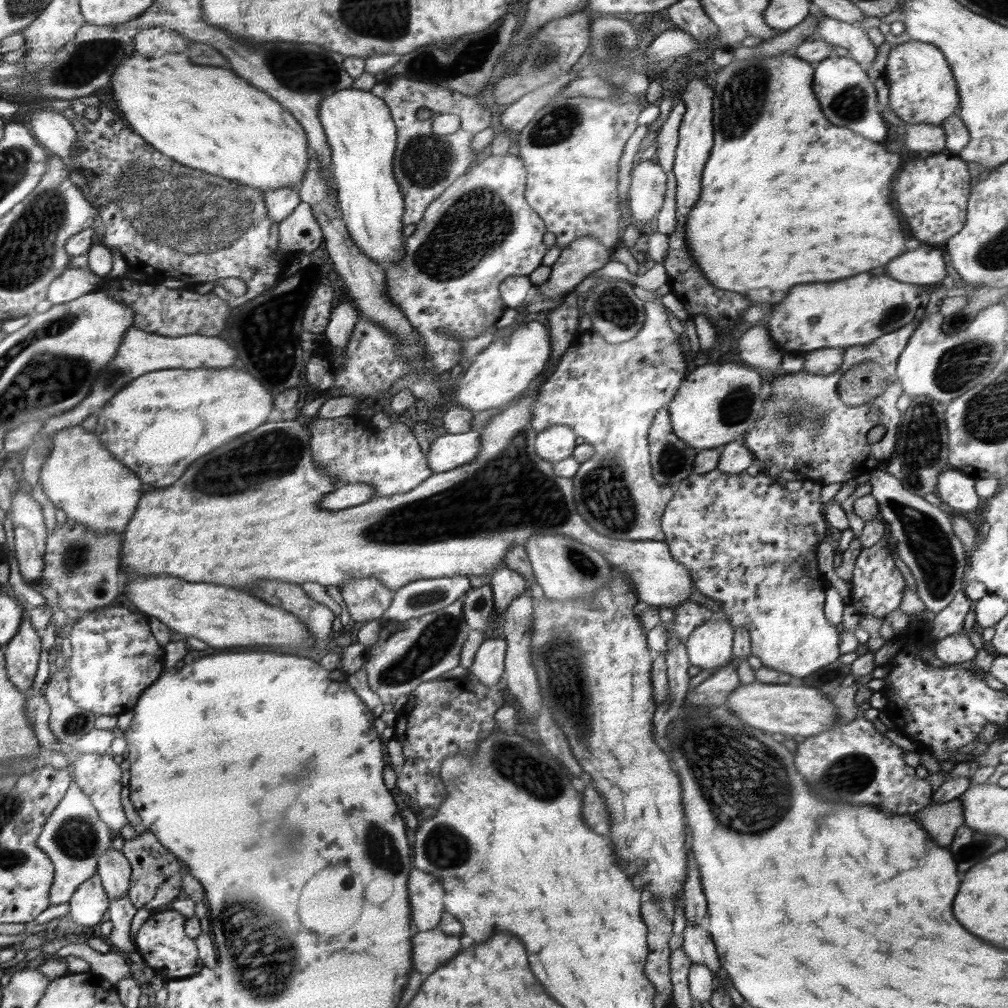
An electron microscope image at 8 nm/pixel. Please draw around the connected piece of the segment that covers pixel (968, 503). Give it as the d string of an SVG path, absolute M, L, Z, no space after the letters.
M945 468L937 479L940 499L949 504L956 512L970 512L982 507L975 490L975 481L959 469Z

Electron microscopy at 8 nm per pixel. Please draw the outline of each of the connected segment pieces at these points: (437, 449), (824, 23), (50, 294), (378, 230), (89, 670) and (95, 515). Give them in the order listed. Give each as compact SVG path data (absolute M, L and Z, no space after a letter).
M478 430L462 434L446 434L435 438L428 452L427 465L434 474L470 463L482 452Z
M822 17L815 30L815 37L823 38L834 47L842 46L853 59L865 67L872 66L876 47L870 42L867 31L858 24L847 23L830 17Z
M70 266L58 279L51 282L47 290L47 299L53 305L64 304L91 293L101 284L101 281L102 278L94 274L90 267Z
M354 87L330 95L320 106L319 116L332 148L333 182L337 190L337 203L342 210L343 221L351 233L352 240L360 250L385 267L392 267L405 257L405 236L402 235L404 197L393 173L393 158L397 145L397 128L392 120L388 105L370 91Z
M126 603L94 609L71 622L72 645L68 697L80 708L99 715L121 715L134 710L147 688L162 675L164 650L154 640L148 620Z
M82 427L64 428L51 437L51 453L40 470L39 483L44 494L67 518L84 522L96 534L117 532L123 536L142 498L139 477L103 448L99 436Z

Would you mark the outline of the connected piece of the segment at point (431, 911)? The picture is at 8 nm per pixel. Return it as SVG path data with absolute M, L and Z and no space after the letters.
M412 868L407 887L415 931L425 932L438 927L445 912L444 889L440 882L429 872Z

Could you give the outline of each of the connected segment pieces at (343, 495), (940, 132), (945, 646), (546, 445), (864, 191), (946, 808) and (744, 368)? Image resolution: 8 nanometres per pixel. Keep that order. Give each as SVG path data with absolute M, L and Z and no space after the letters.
M357 483L342 486L339 491L328 494L319 508L324 510L342 510L355 507L357 504L367 503L375 496L374 487L365 483Z
M906 124L906 146L910 150L928 150L930 154L940 153L945 148L945 130L935 124Z
M954 633L946 638L934 642L935 656L943 662L954 667L960 663L967 663L975 658L978 649L970 641L970 638L960 633Z
M555 425L536 435L535 452L540 458L554 464L572 456L578 436L565 425Z
M793 51L785 52L780 56L757 56L746 60L733 59L728 66L722 67L716 76L716 86L713 88L713 147L702 173L700 198L695 208L692 208L692 212L688 214L685 224L687 247L691 252L691 257L699 265L699 269L710 284L720 290L740 292L742 296L748 296L752 304L770 302L771 310L764 318L765 320L769 319L774 306L780 304L780 300L784 300L784 296L788 296L790 288L796 284L832 282L832 280L856 276L860 272L868 272L872 268L878 268L894 260L906 250L904 244L908 236L902 230L898 212L890 204L892 178L894 178L896 166L900 168L900 156L886 152L882 146L876 146L872 140L864 140L864 136L856 136L850 130L838 130L834 124L830 124L820 112L820 103L812 90L814 72L815 64L795 56Z
M959 798L946 803L930 804L913 816L916 816L919 825L932 838L932 842L938 842L946 848L952 842L958 828L964 825L963 806Z
M712 362L699 366L682 379L680 388L667 404L674 435L698 452L740 440L747 431L756 426L756 422L765 414L763 410L765 401L760 398L760 392L762 392L762 376L756 372L754 367L732 362Z

